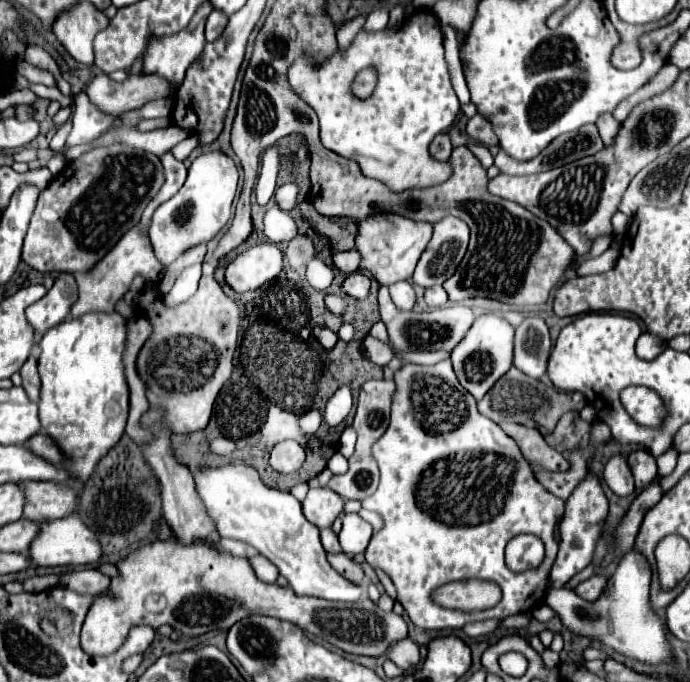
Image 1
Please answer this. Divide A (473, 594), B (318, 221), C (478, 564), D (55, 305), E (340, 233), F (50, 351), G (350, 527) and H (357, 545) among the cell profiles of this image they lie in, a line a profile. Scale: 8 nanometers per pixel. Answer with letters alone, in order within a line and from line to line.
A
B E
C
D
F
G H

